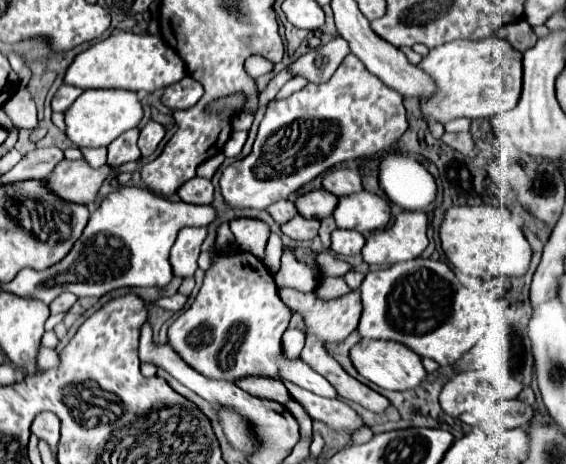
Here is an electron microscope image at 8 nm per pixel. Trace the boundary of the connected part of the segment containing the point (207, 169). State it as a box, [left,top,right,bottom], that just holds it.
[198,153,224,179]

